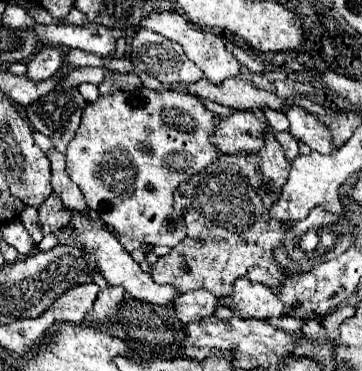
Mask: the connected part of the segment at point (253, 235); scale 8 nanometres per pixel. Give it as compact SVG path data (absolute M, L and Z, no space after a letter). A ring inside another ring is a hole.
M270 126L264 128L264 146L258 152L252 154L222 154L218 160L214 160L210 166L206 166L202 172L186 180L176 188L174 196L174 208L180 208L180 214L186 220L188 234L186 238L172 248L168 256L158 258L158 262L152 266L152 278L160 284L172 284L180 294L204 288L212 292L218 298L230 296L232 284L236 278L244 276L252 282L266 284L270 288L278 288L282 280L286 278L280 268L274 266L272 252L276 244L284 238L284 226L272 224L272 220L266 218L266 202L274 202L280 194L280 188L284 180L288 178L290 162L284 158L284 152L274 136L274 130Z

